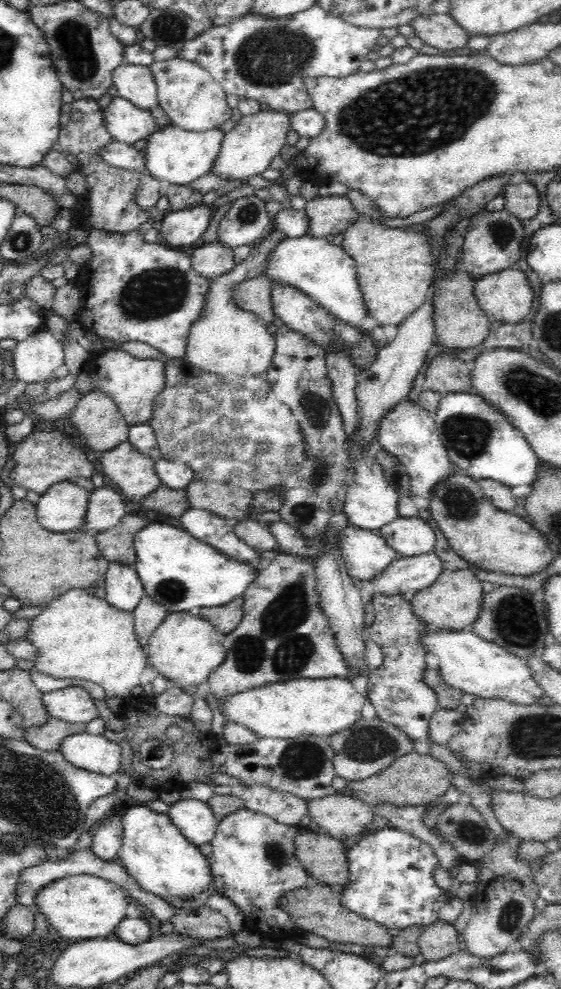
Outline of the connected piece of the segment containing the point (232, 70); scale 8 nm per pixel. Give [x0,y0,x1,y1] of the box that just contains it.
[176,2,380,113]

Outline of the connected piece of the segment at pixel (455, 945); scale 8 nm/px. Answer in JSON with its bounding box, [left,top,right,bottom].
[419,920,460,962]

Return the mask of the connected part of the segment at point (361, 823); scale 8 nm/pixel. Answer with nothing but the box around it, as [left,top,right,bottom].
[307,793,373,841]

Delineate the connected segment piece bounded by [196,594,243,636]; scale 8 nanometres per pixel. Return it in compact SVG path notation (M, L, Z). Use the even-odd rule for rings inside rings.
M243 595L236 596L234 600L222 606L201 608L196 611L200 617L211 622L218 634L230 634L240 624L243 612Z

